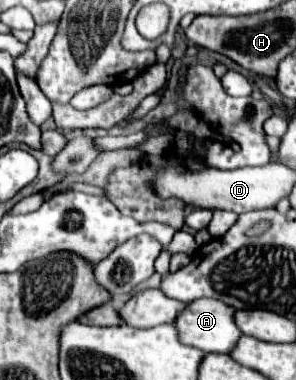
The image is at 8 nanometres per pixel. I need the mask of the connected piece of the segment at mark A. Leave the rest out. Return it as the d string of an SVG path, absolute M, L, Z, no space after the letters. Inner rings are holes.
M200 298L194 300L190 304L186 304L186 308L180 312L180 316L174 320L180 342L200 348L202 352L220 352L220 354L228 354L238 338L240 338L240 330L234 324L234 308L230 308L228 304L222 304L220 300L212 300L212 298Z

